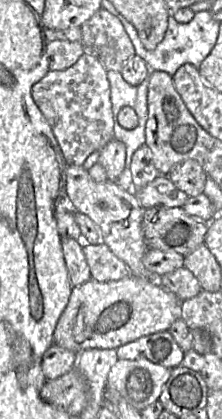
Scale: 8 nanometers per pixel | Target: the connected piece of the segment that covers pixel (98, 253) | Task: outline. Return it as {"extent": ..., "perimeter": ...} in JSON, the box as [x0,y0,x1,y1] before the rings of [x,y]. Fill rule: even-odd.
{"extent":[83,243,130,282],"perimeter":[[[83,243],[83,253],[93,280],[109,282],[130,275],[127,265],[115,256],[104,243],[97,245]]]}

